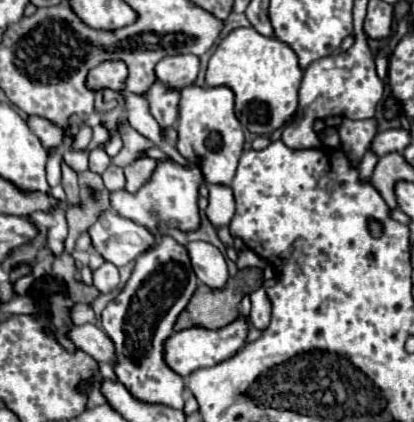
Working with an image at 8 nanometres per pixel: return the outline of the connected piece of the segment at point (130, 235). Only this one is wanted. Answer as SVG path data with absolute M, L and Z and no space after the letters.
M115 212L103 214L93 226L89 226L87 234L93 250L117 268L133 262L155 244L155 236L151 236L147 228L121 218Z

